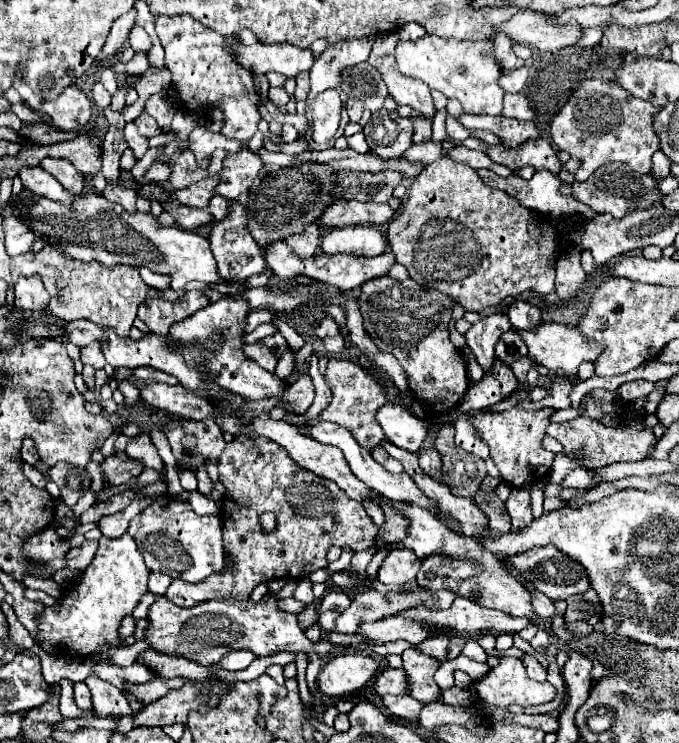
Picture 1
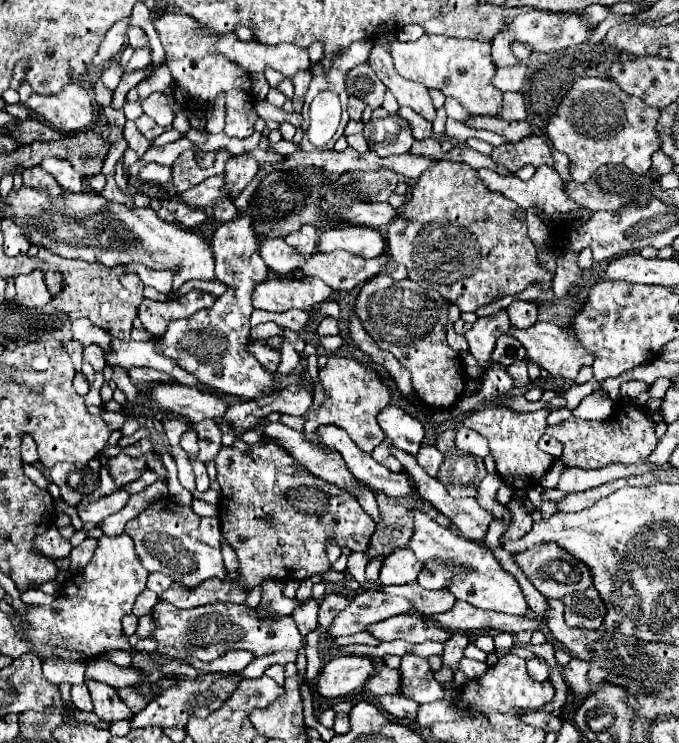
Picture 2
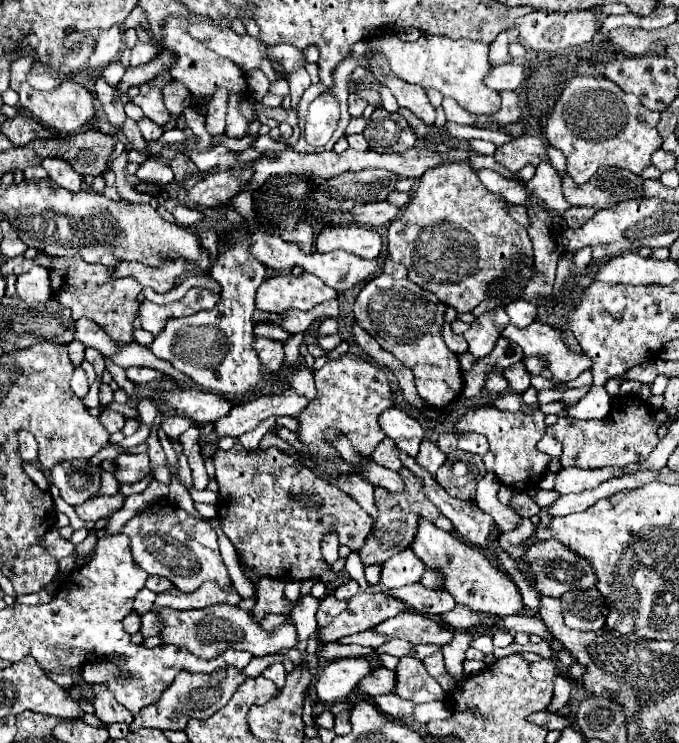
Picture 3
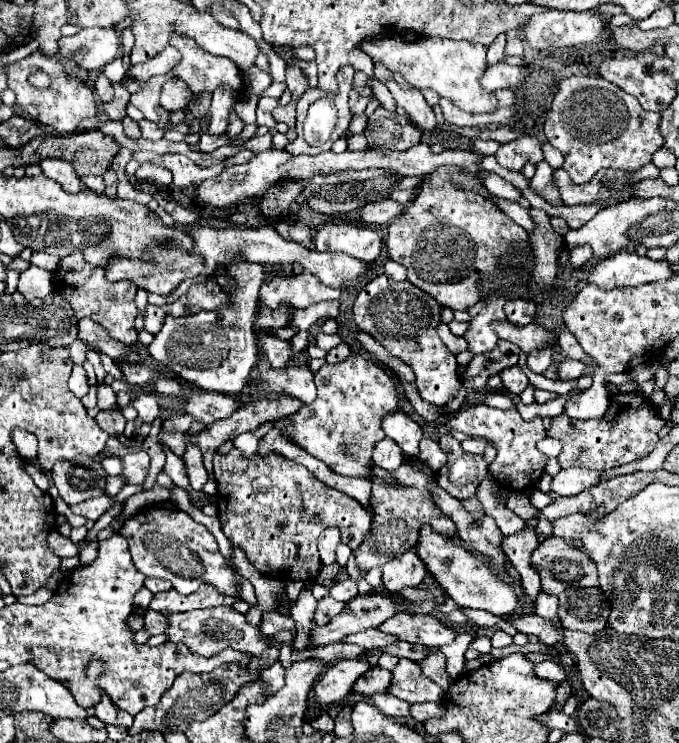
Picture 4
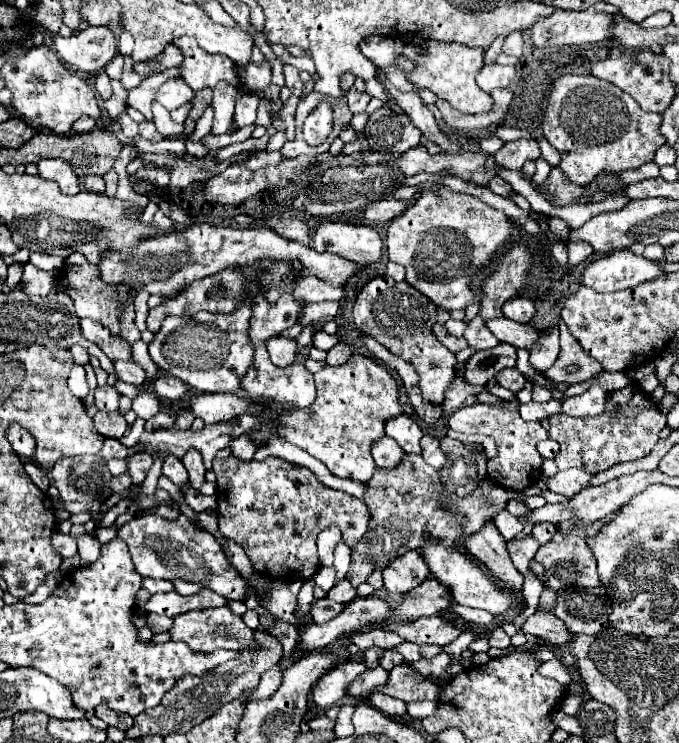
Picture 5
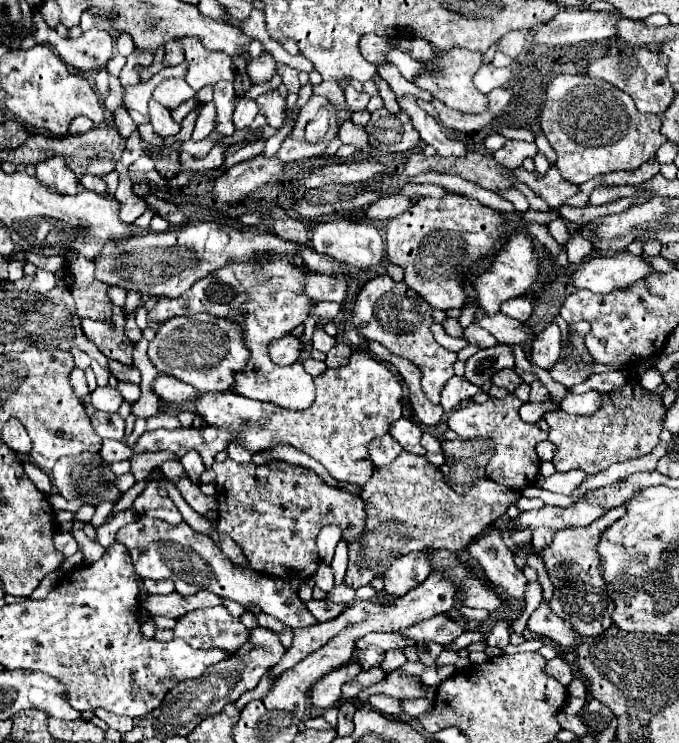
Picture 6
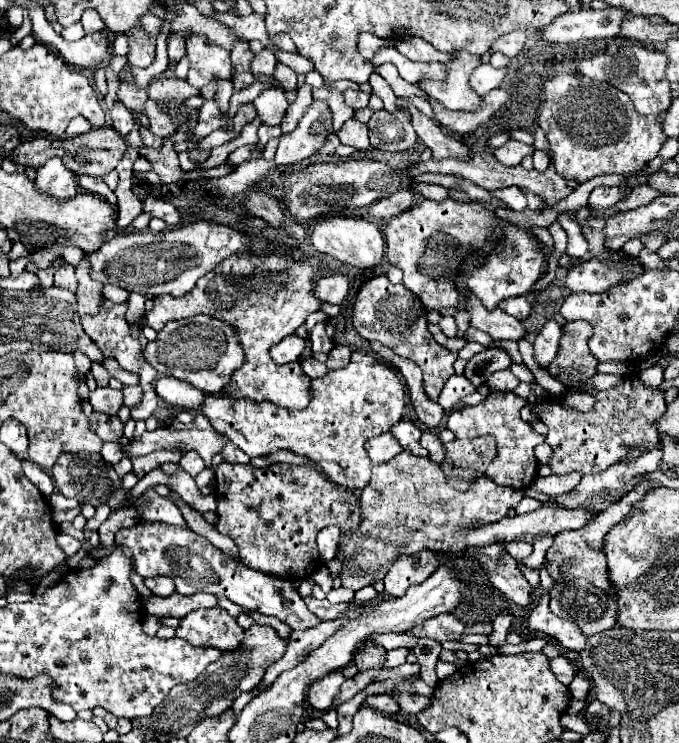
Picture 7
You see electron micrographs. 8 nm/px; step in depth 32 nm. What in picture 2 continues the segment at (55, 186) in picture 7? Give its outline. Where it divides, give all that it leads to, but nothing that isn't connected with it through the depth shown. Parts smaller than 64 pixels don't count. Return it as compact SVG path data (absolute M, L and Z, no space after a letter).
M44 158L43 168L54 176L54 180L68 192L82 192L82 176L68 164L68 160L60 158Z

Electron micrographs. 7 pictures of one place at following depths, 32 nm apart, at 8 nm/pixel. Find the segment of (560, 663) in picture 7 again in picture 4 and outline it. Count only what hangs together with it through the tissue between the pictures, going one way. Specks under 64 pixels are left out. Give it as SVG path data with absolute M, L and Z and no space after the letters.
M544 660L536 663L534 672L536 672L536 676L540 676L540 678L548 678L548 680L556 680L556 682L566 682L566 680L568 680L566 670L553 660Z

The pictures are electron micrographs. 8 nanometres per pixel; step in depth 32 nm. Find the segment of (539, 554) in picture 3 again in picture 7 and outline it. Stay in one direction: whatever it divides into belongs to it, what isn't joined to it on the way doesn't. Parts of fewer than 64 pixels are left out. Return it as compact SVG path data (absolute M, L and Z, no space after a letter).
M640 482L632 494L624 496L620 500L620 504L612 504L608 506L604 512L600 512L590 524L578 528L578 530L568 530L568 532L562 532L560 536L556 536L556 542L552 544L552 548L548 550L546 554L546 560L548 560L548 572L552 576L552 580L564 580L564 578L584 578L588 582L592 582L594 586L606 590L606 592L612 592L614 594L614 586L608 578L608 564L606 564L606 556L602 554L602 546L604 546L604 536L608 534L608 530L618 524L632 508L632 504L636 504L638 500L644 500L644 496L652 490L652 488L658 488L660 484L658 482Z

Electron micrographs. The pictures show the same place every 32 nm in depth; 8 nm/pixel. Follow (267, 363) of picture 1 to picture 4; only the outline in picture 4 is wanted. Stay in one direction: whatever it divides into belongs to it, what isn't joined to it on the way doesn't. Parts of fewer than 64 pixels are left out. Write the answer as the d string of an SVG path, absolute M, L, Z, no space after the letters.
M268 336L260 340L260 350L268 356L268 362L274 368L284 368L292 360L292 344L290 340L280 340L274 336Z

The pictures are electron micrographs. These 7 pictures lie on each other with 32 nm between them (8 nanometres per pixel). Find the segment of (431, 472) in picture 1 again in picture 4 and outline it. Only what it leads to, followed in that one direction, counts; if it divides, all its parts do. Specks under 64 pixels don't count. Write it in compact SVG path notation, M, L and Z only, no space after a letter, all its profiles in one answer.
M422 438L420 440L420 456L424 464L428 464L434 472L438 472L446 464L446 454L440 450L438 442L432 438Z

